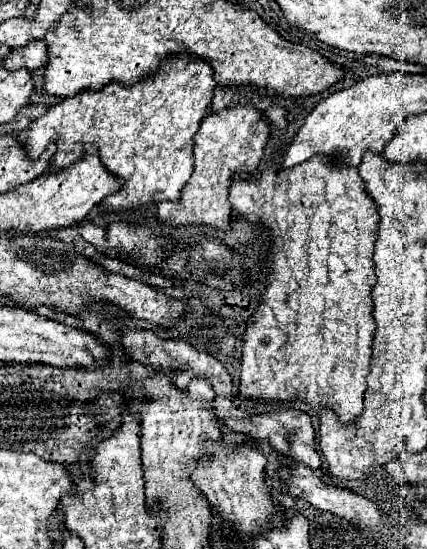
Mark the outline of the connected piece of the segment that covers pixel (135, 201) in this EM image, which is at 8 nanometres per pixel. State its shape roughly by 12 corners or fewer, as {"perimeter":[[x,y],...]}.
{"perimeter":[[207,61],[53,105],[23,147],[95,145],[123,181],[101,213],[177,201],[213,99]]}

